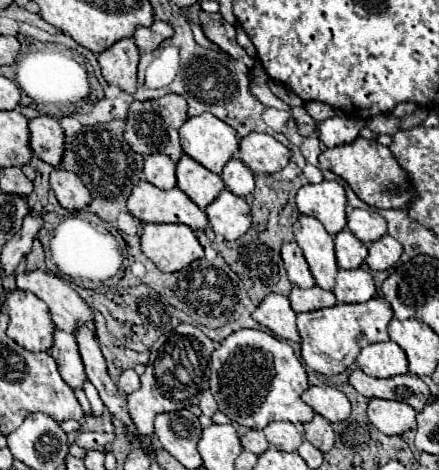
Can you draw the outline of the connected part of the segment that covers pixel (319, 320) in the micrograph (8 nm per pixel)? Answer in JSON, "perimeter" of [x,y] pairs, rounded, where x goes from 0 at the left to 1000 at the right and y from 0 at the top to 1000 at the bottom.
{"perimeter":[[[847,632],[834,645],[765,645],[747,657],[724,657],[679,670],[679,704],[688,734],[688,764],[706,785],[733,798],[765,798],[788,789],[815,760],[820,743],[843,730],[884,726],[884,687],[897,674],[888,645],[875,632]]]}

